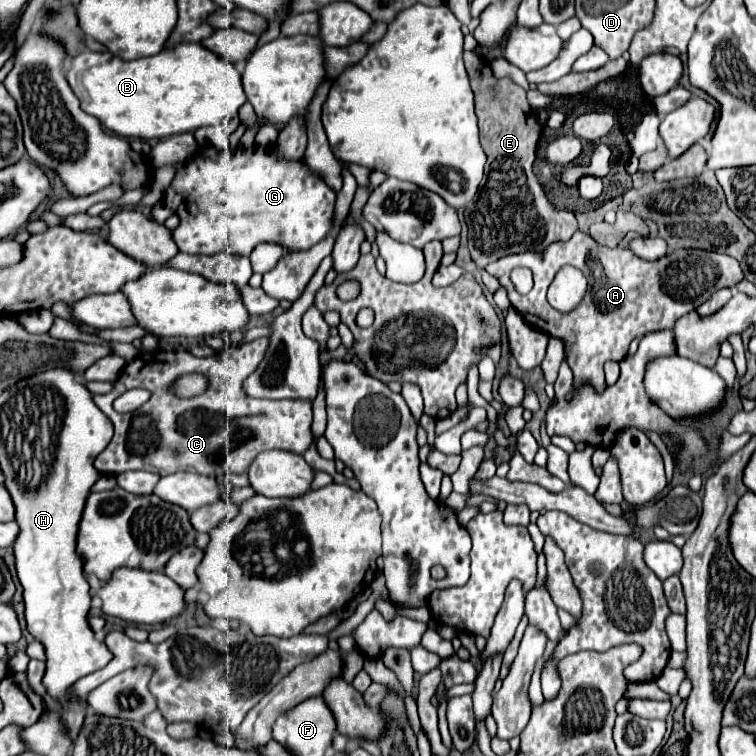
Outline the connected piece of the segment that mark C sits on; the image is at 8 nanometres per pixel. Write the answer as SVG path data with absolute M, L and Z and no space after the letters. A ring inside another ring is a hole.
M259 337L259 339L243 343L239 347L217 351L213 357L207 357L207 359L199 359L199 357L191 355L189 351L155 349L155 351L139 353L131 363L125 365L125 369L119 375L119 379L115 381L115 387L111 393L95 395L95 403L115 425L115 435L113 435L111 443L95 459L95 469L101 475L121 475L125 471L151 471L151 473L157 471L159 475L171 475L177 471L191 471L191 473L199 473L199 475L219 477L227 471L235 473L235 475L247 473L247 467L253 463L255 455L269 451L269 449L283 449L283 451L291 451L291 453L299 453L299 455L301 455L301 451L307 451L307 447L311 447L311 443L313 443L311 403L307 403L303 399L281 399L281 401L253 399L253 397L247 397L243 391L245 379L261 363L263 355L267 353L267 347L269 347L269 337ZM185 373L207 375L209 389L203 395L197 395L191 399L179 399L173 393L169 393L167 391L169 381L173 381ZM135 387L149 389L151 399L133 413L125 413L125 415L117 413L113 409L113 401L119 395L123 395L125 391L135 389Z

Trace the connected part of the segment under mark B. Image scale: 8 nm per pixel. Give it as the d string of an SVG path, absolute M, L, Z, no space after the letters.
M179 43L171 51L163 49L157 55L135 61L107 57L107 53L83 51L71 61L67 81L79 97L81 109L85 113L97 117L109 131L135 139L163 139L179 133L193 133L201 127L217 127L223 119L239 117L239 109L247 103L241 87L241 73L235 69L235 65L219 59L219 55L207 51L199 43Z

